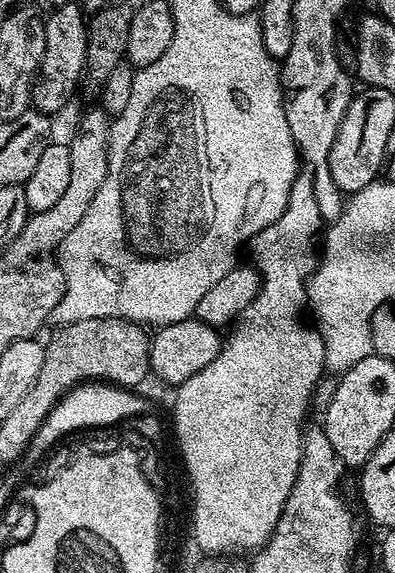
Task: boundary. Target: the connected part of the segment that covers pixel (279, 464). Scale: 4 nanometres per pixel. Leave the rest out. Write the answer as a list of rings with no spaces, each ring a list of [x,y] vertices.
[[[307,169],[300,170],[299,176],[293,181],[291,186],[291,193],[289,195],[289,201],[287,202],[287,208],[285,213],[281,213],[281,217],[277,217],[277,221],[273,221],[267,228],[265,228],[260,235],[255,236],[253,240],[253,248],[255,247],[255,260],[253,260],[253,266],[256,271],[259,272],[259,296],[253,301],[253,305],[249,305],[249,309],[245,309],[245,313],[239,316],[237,322],[230,328],[231,336],[226,336],[225,342],[220,346],[217,357],[213,357],[213,361],[209,361],[209,365],[205,365],[205,369],[201,369],[201,373],[193,373],[193,377],[189,377],[189,381],[178,384],[177,390],[179,391],[173,396],[173,403],[179,406],[179,434],[177,436],[183,435],[183,451],[187,454],[187,463],[191,463],[191,475],[195,478],[195,491],[199,491],[199,519],[198,521],[190,521],[189,527],[199,527],[199,543],[203,543],[203,547],[208,547],[209,549],[227,549],[229,547],[239,547],[242,548],[244,552],[251,553],[256,549],[263,547],[266,543],[267,538],[272,535],[275,531],[275,526],[277,521],[281,517],[281,513],[285,509],[285,501],[289,497],[289,493],[293,489],[295,484],[295,478],[299,472],[299,466],[303,460],[303,437],[305,434],[305,422],[303,423],[303,418],[307,415],[307,406],[311,403],[311,394],[315,391],[315,386],[319,383],[319,378],[325,375],[325,368],[327,362],[325,361],[325,345],[323,344],[323,339],[320,337],[318,330],[310,322],[309,324],[303,320],[303,310],[306,312],[309,307],[309,300],[307,298],[307,285],[309,282],[309,276],[315,272],[317,266],[317,243],[315,247],[315,238],[321,235],[321,227],[319,231],[319,199],[315,196],[315,183],[311,180],[311,175],[307,172]]]

